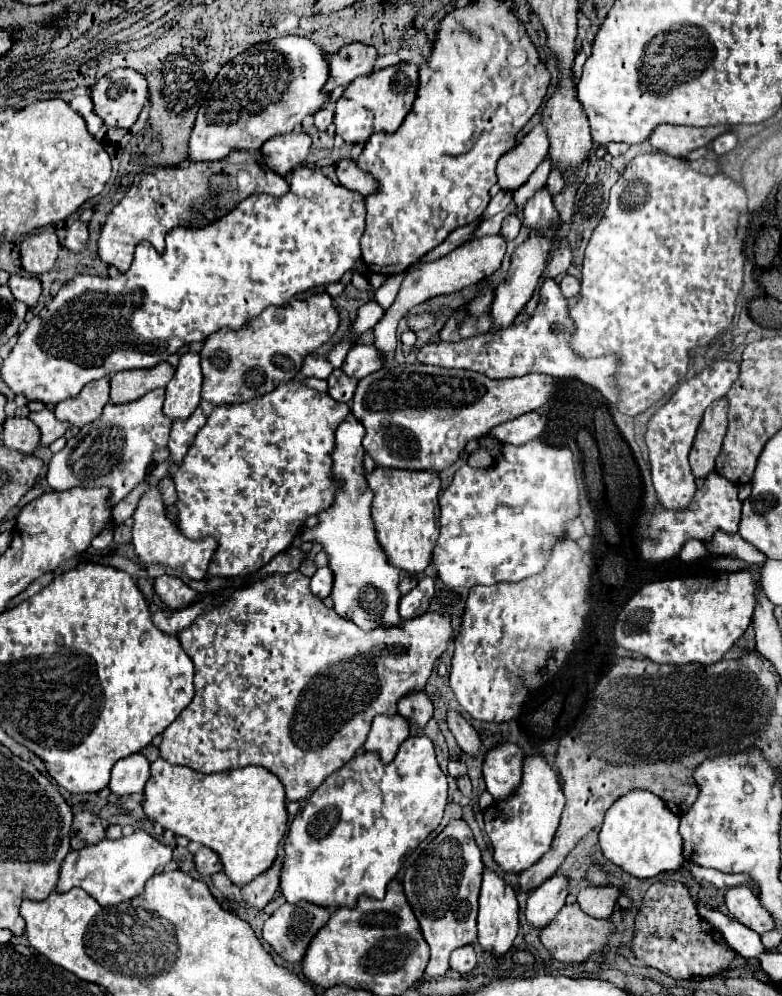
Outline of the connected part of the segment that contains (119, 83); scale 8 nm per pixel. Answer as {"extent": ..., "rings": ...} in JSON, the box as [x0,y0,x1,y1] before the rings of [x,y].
{"extent":[92,69,148,127],"rings":[[[114,69],[92,89],[94,111],[112,127],[132,127],[148,101],[148,81],[136,69]]]}

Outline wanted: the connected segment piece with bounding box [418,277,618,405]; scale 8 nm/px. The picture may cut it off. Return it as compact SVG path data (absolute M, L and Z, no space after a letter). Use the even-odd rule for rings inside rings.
M546 277L540 285L540 301L534 311L534 315L526 323L513 324L512 327L500 329L500 331L490 331L472 339L462 339L458 343L428 343L420 349L418 361L430 363L430 365L440 365L448 369L472 369L478 371L486 377L500 379L500 377L520 377L526 373L544 373L552 377L576 377L586 385L596 387L602 391L602 395L616 405L616 391L612 389L614 383L610 383L610 375L616 369L616 357L606 355L598 359L584 361L580 359L568 345L570 335L574 333L574 323L568 315L568 301L560 293L560 287L556 279Z

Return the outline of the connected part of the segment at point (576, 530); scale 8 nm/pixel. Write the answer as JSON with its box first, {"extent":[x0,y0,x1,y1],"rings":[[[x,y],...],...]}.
{"extent":[566,519,586,541],"rings":[[[574,519],[574,523],[572,523],[572,521],[568,523],[566,537],[570,537],[570,539],[578,541],[578,539],[580,539],[580,537],[584,537],[584,535],[586,535],[586,531],[584,531],[584,525],[582,525],[582,521],[580,521],[580,519]]]}

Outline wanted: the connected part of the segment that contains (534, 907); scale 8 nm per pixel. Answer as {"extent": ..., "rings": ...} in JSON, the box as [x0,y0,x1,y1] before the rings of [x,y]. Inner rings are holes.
{"extent":[526,875,568,931],"rings":[[[554,875],[544,881],[538,889],[534,889],[526,903],[526,921],[532,929],[540,931],[546,927],[564,907],[564,899],[568,895],[568,879],[562,875]]]}

